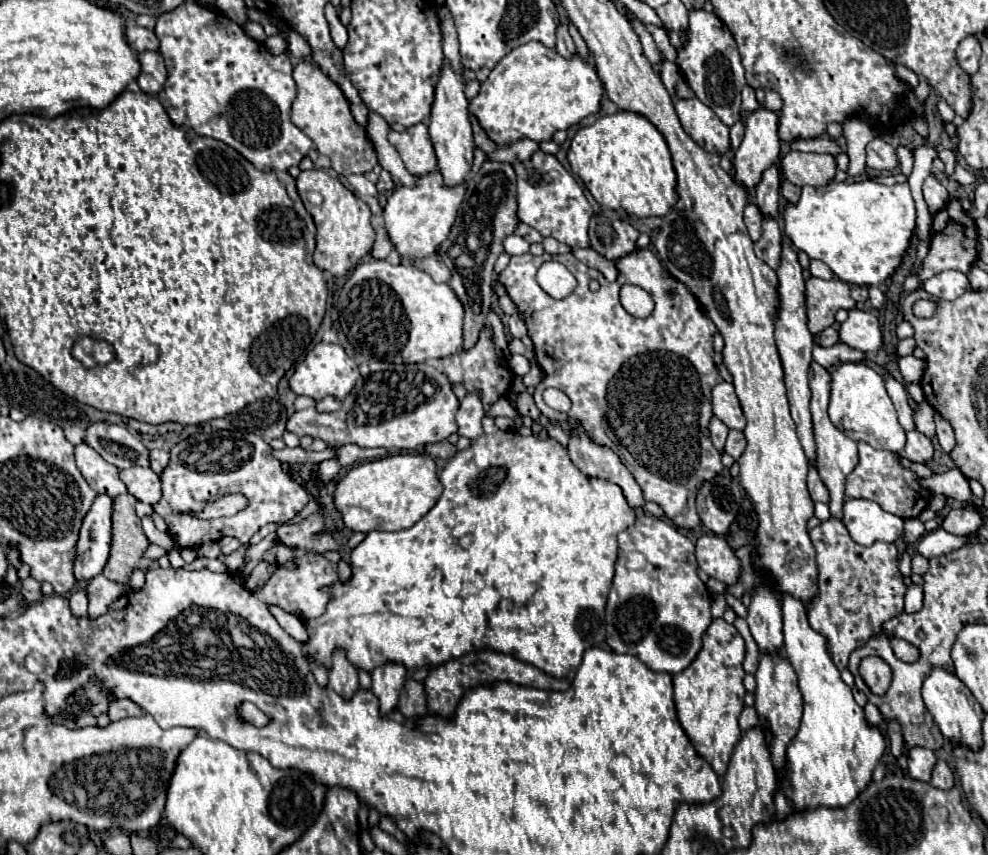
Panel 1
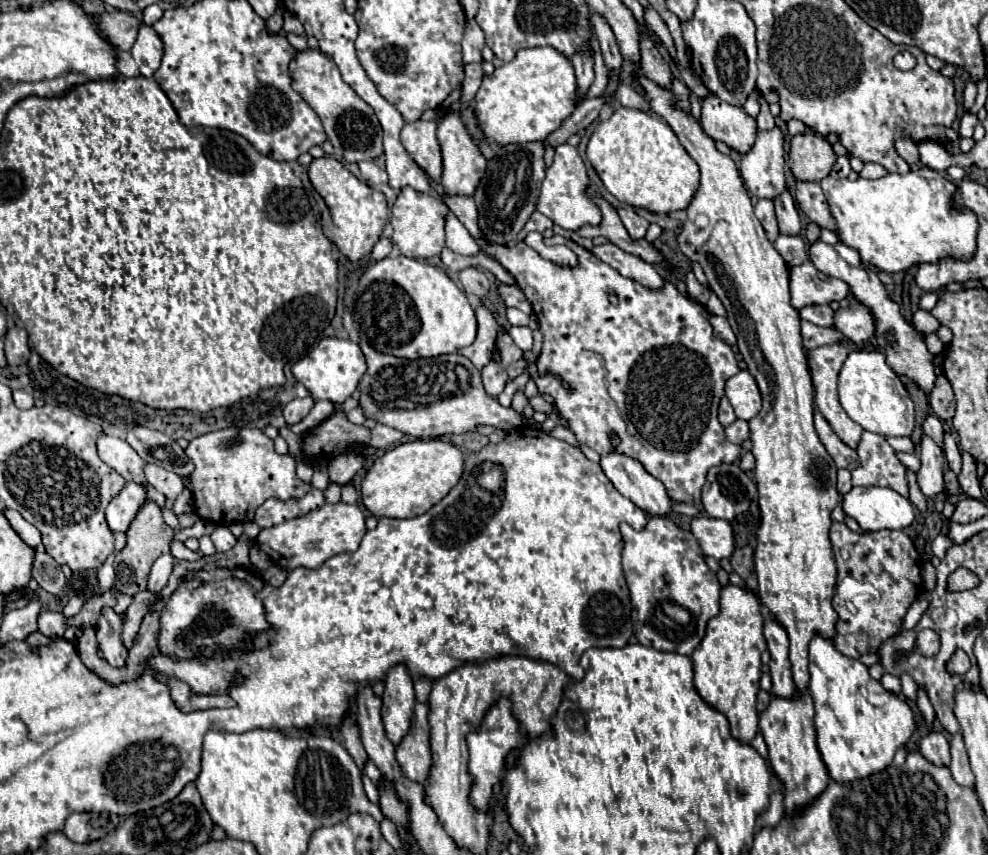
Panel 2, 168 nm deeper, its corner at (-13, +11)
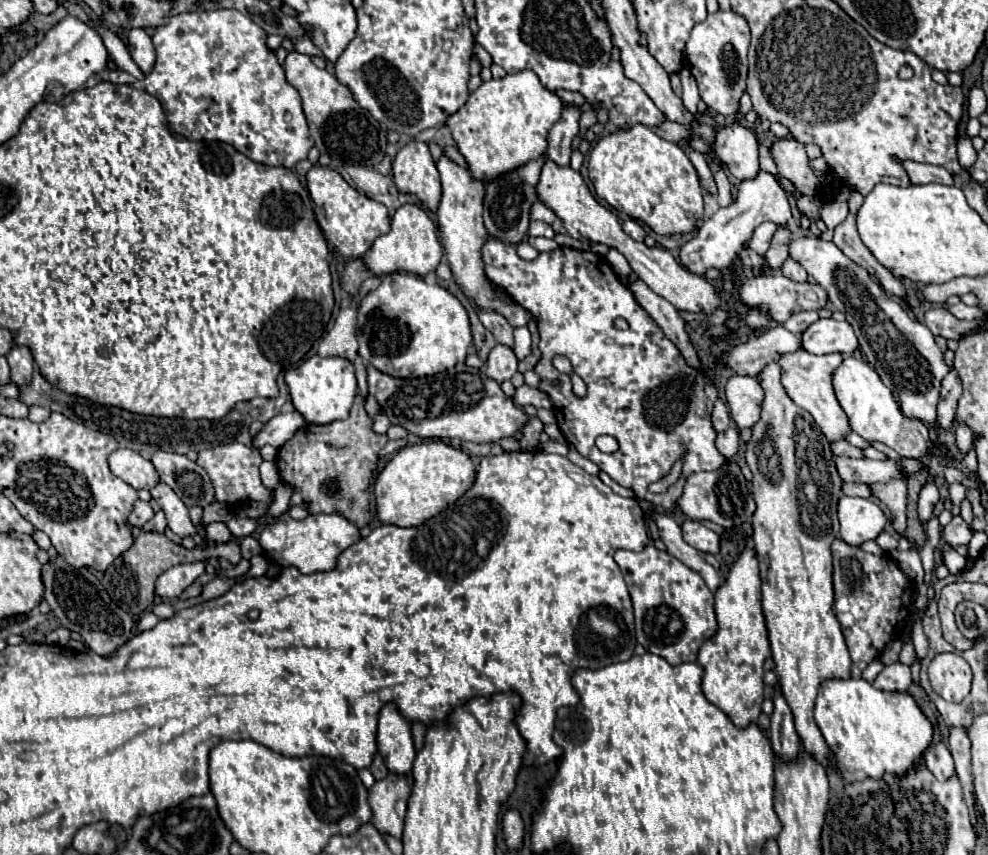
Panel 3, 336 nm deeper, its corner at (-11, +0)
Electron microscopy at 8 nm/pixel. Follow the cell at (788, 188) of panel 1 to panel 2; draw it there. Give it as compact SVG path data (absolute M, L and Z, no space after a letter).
M798 181L796 191L794 191L794 199L796 199L800 211L810 217L810 221L814 221L820 227L830 229L830 231L836 233L836 221L834 221L834 217L830 213L828 201L826 201L826 197L824 197L818 183Z

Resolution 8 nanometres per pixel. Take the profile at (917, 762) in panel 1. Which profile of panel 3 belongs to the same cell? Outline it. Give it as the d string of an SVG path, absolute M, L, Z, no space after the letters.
M938 742L938 744L932 744L926 748L924 752L924 762L926 762L926 768L938 778L938 780L948 780L950 776L954 776L954 762L952 762L952 756L948 752L948 748Z

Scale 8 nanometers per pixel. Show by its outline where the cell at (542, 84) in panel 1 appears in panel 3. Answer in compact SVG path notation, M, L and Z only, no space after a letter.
M526 68L500 80L492 78L482 82L446 124L470 166L470 174L476 180L494 180L498 174L510 172L528 160L542 156L548 148L548 132L554 122L560 120L560 114L562 100L538 80L536 72Z

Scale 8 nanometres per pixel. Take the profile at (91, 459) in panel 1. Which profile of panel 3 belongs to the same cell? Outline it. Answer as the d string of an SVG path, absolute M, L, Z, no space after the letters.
M128 448L114 450L108 456L108 466L114 476L122 478L126 484L130 484L136 490L140 490L140 488L150 490L160 480L152 462Z

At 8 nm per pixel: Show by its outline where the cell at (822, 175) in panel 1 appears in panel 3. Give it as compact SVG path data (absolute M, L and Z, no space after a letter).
M778 140L772 144L772 156L778 166L780 176L790 180L796 192L806 196L816 196L820 188L820 180L816 178L810 158L806 156L804 144L796 140Z

